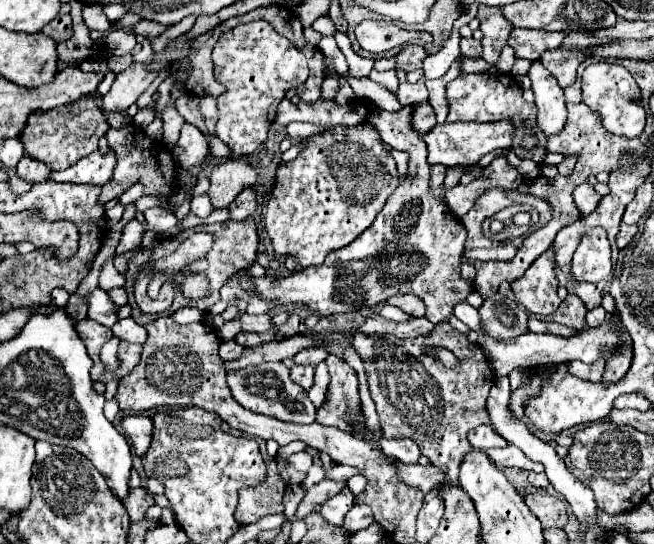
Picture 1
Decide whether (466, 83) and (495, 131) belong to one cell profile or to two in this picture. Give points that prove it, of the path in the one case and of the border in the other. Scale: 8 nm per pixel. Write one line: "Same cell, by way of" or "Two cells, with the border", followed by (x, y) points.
Two cells, with the border (447, 121), (450, 123), (458, 121), (489, 123), (506, 119), (514, 120), (516, 130), (511, 149)

